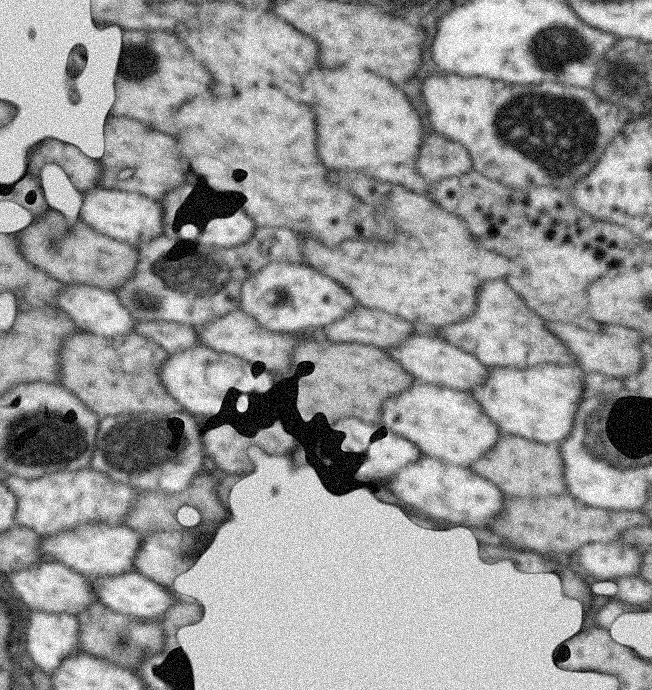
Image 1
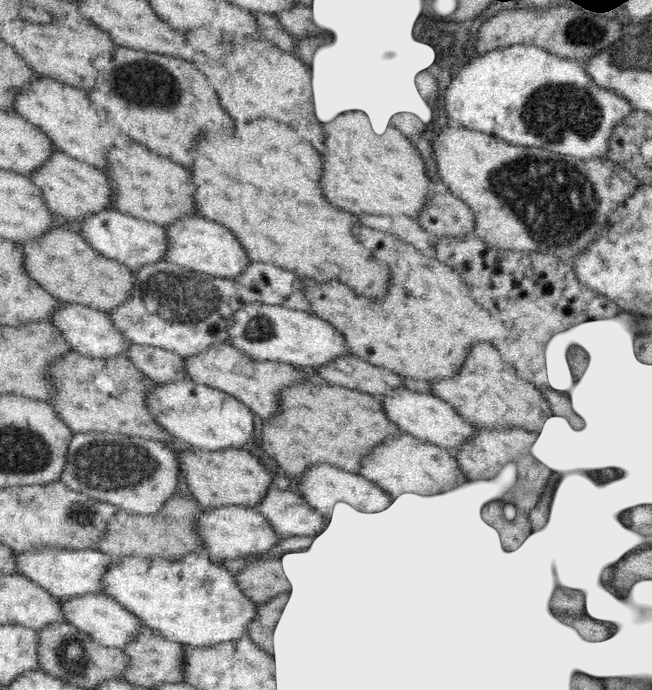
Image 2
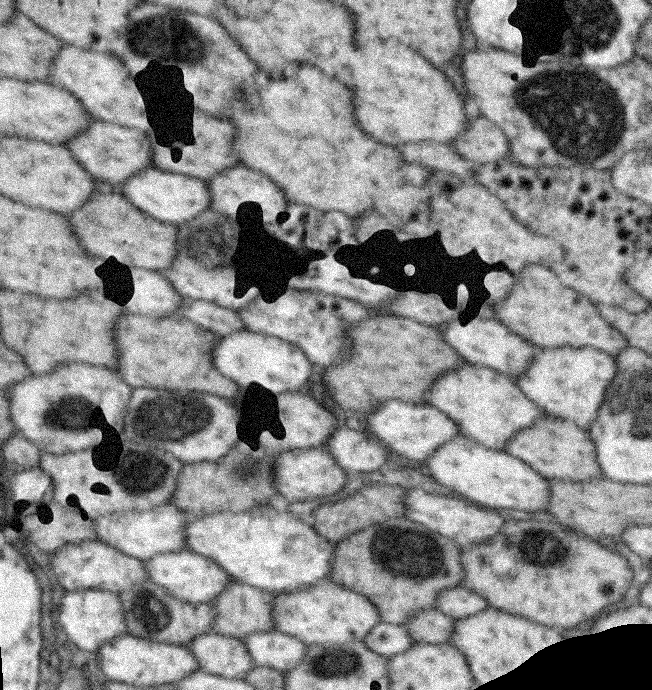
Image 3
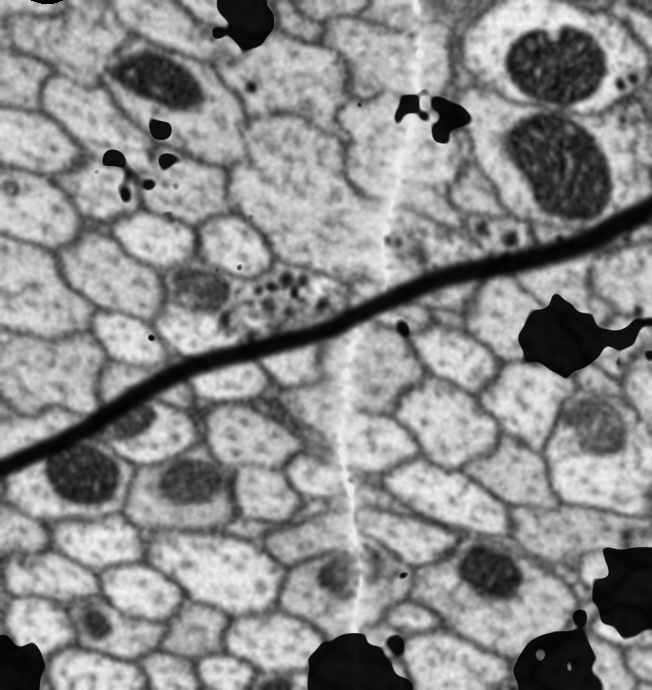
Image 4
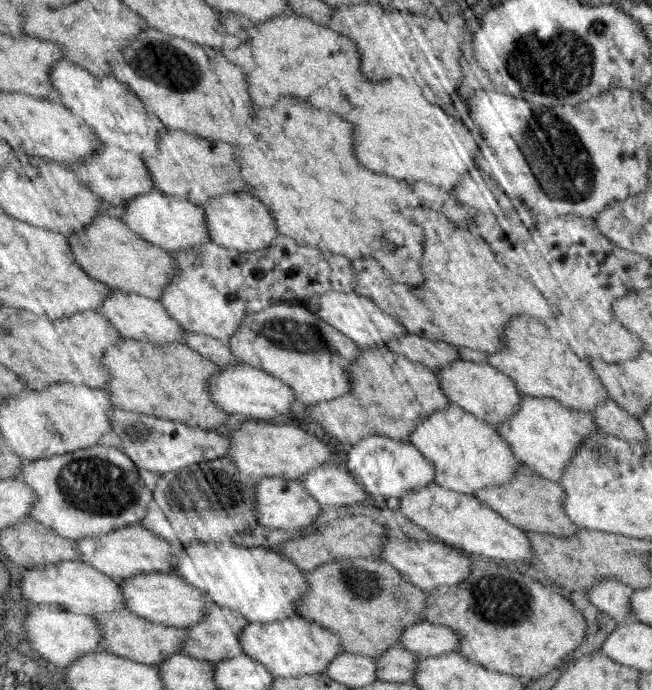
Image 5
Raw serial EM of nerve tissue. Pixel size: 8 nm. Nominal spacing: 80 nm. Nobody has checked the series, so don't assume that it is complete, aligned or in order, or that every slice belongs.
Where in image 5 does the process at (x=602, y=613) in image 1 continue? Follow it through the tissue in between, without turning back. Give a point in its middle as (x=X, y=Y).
(x=635, y=644)

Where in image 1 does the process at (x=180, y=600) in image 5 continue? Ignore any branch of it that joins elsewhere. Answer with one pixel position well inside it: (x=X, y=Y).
(x=133, y=594)

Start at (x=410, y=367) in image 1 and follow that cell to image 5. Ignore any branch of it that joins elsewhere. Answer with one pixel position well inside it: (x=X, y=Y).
(x=478, y=388)

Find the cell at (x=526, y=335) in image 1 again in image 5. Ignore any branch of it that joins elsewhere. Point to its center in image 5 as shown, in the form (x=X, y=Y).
(x=541, y=365)

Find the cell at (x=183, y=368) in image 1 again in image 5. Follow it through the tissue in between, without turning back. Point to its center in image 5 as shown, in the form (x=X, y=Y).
(x=241, y=389)

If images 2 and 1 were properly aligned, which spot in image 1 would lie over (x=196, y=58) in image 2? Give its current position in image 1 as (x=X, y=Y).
(x=192, y=34)

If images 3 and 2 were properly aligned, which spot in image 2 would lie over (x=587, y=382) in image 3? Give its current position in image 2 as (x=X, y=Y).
(x=538, y=474)

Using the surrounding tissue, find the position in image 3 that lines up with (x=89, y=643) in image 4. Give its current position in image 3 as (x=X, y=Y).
(x=155, y=633)

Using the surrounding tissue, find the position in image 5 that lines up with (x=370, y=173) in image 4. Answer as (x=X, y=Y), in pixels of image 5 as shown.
(x=361, y=146)

